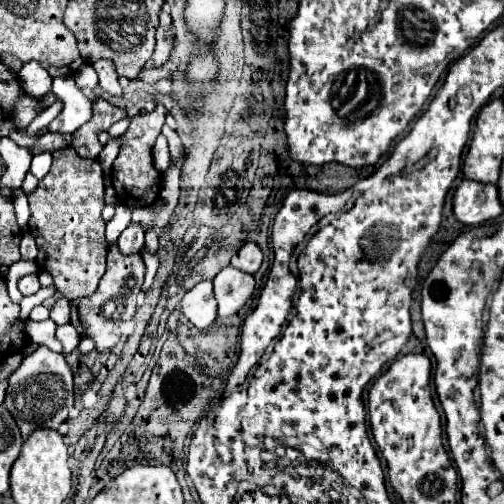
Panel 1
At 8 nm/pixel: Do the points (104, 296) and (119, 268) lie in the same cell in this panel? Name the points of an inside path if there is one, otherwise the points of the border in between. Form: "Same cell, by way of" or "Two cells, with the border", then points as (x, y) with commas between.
Same cell, by way of (108, 282)

